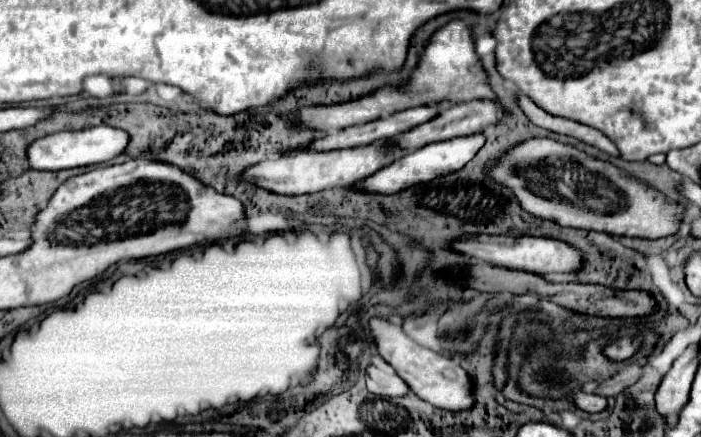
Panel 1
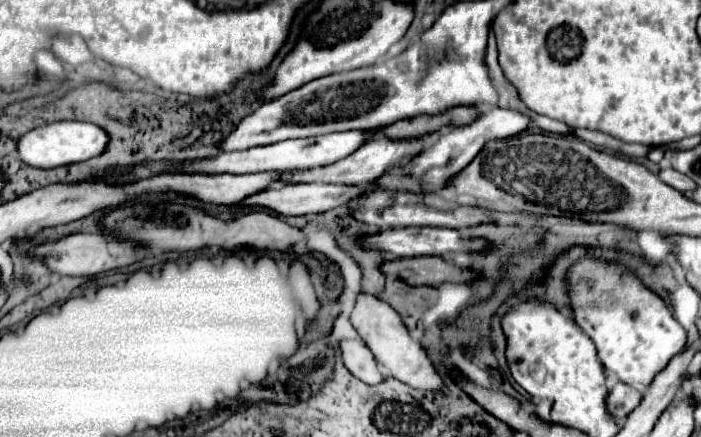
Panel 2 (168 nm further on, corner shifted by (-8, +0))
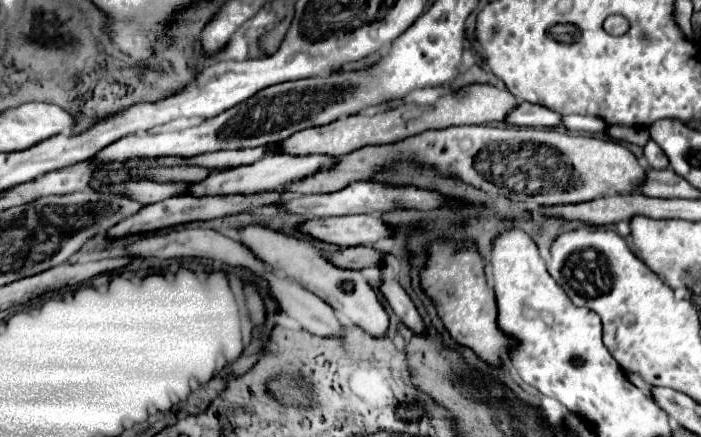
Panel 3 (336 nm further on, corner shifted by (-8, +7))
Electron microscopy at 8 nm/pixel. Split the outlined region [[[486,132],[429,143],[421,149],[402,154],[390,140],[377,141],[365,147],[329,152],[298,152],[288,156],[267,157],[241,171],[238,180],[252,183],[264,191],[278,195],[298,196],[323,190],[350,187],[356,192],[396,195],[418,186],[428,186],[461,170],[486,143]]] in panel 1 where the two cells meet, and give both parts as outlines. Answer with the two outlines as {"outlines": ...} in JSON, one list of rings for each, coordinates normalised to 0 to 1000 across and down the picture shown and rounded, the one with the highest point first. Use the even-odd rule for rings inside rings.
{"outlines":[[[[683,300],[676,302],[675,309],[612,327],[601,341],[573,352],[571,364],[551,375],[549,382],[532,394],[532,400],[526,400],[526,405],[511,414],[511,419],[504,419],[498,428],[508,439],[522,444],[565,446],[571,444],[572,437],[583,435],[583,430],[611,426],[626,407],[635,407],[638,400],[658,389],[693,327],[693,307],[690,300]]],[[[556,320],[538,323],[521,336],[498,339],[469,348],[425,348],[411,357],[381,359],[344,391],[340,412],[359,419],[377,437],[397,446],[425,449],[449,444],[461,435],[498,428],[532,400],[532,394],[571,364],[573,348]]]]}

